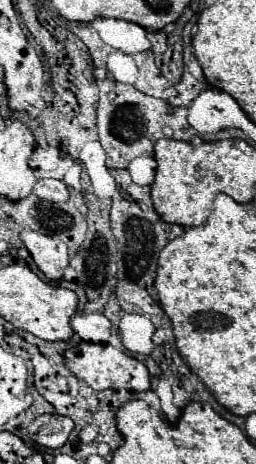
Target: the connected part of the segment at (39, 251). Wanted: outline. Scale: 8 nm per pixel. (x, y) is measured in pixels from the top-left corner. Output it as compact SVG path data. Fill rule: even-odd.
M23 230L21 240L31 252L35 266L43 272L47 280L61 280L65 268L69 266L69 254L65 242L55 236L47 236L35 230Z

